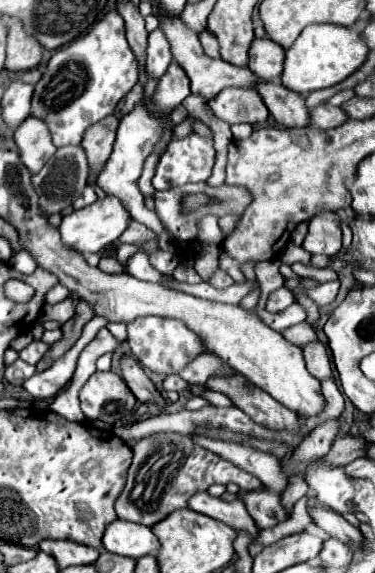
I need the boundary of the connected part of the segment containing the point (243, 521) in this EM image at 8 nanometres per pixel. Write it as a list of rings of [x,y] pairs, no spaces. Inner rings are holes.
[[[197,493],[197,495],[191,497],[189,507],[197,513],[203,513],[203,515],[215,519],[215,521],[221,521],[221,523],[229,525],[237,533],[245,531],[251,537],[257,537],[257,533],[259,533],[259,527],[255,525],[255,521],[247,513],[243,499],[223,501],[219,497],[211,497],[209,493]]]

